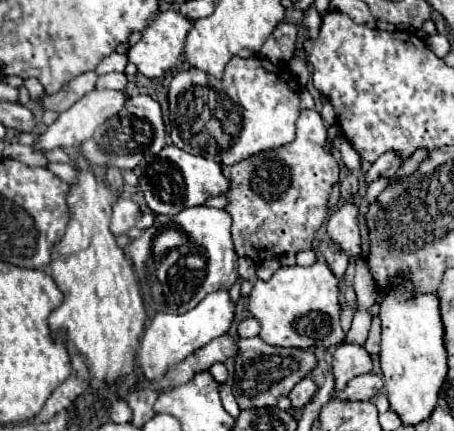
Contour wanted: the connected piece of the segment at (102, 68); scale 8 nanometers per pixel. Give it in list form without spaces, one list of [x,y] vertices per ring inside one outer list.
[[[109,54],[105,60],[101,60],[101,64],[95,68],[97,74],[107,74],[107,72],[123,72],[127,64],[127,56],[125,54]]]

